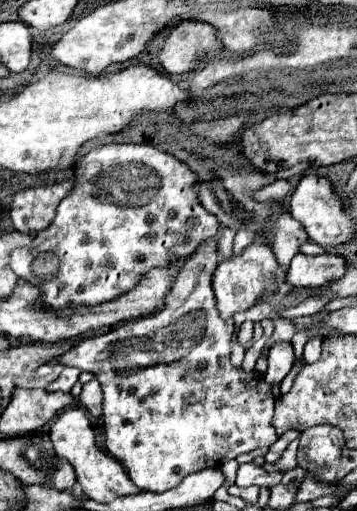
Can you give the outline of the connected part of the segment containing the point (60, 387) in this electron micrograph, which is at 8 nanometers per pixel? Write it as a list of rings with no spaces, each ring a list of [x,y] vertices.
[[[65,367],[63,369],[63,373],[53,381],[53,383],[49,383],[49,387],[47,387],[47,391],[71,391],[71,387],[77,383],[77,379],[79,379],[79,369],[73,369],[73,367]]]

